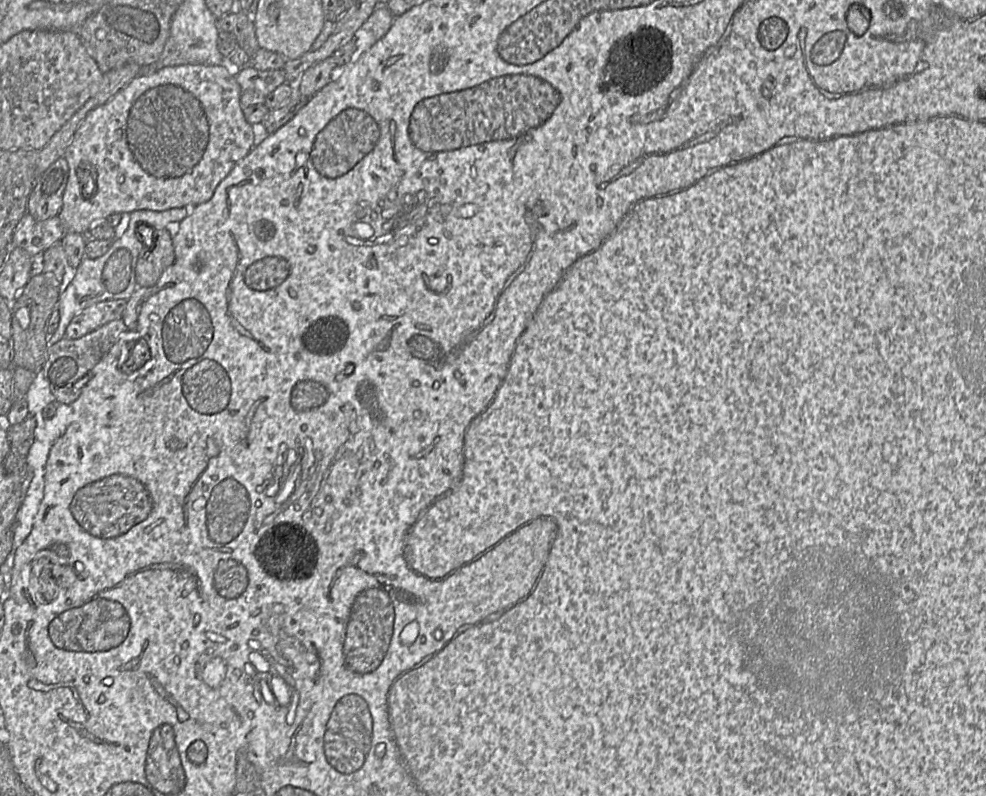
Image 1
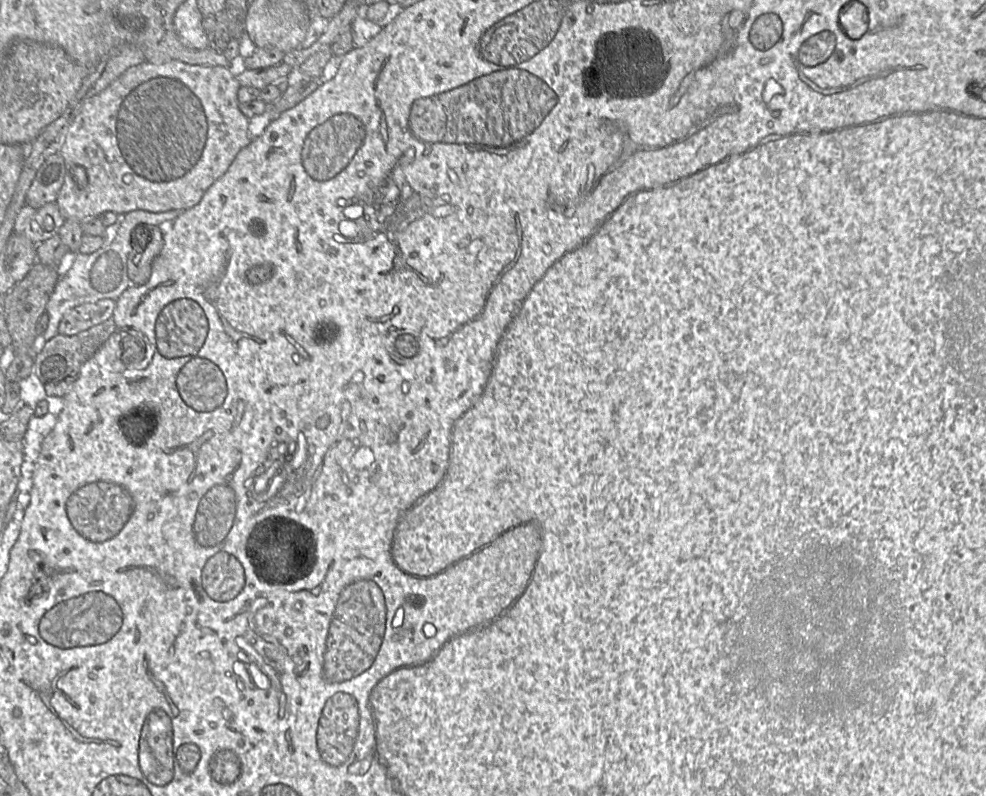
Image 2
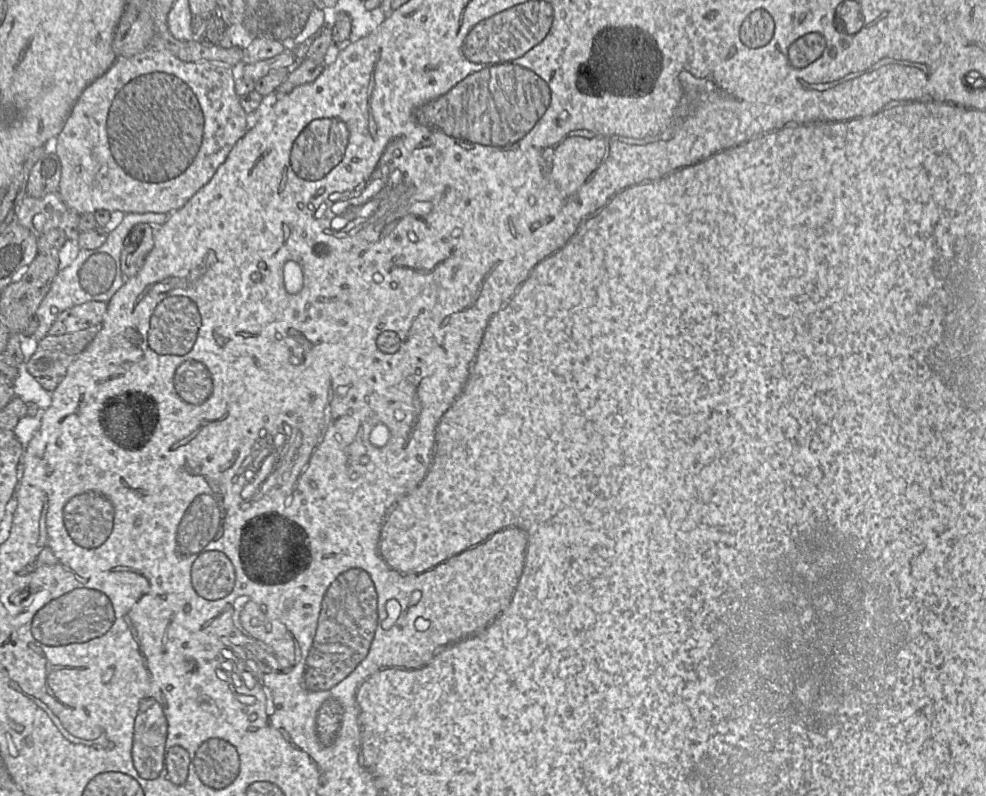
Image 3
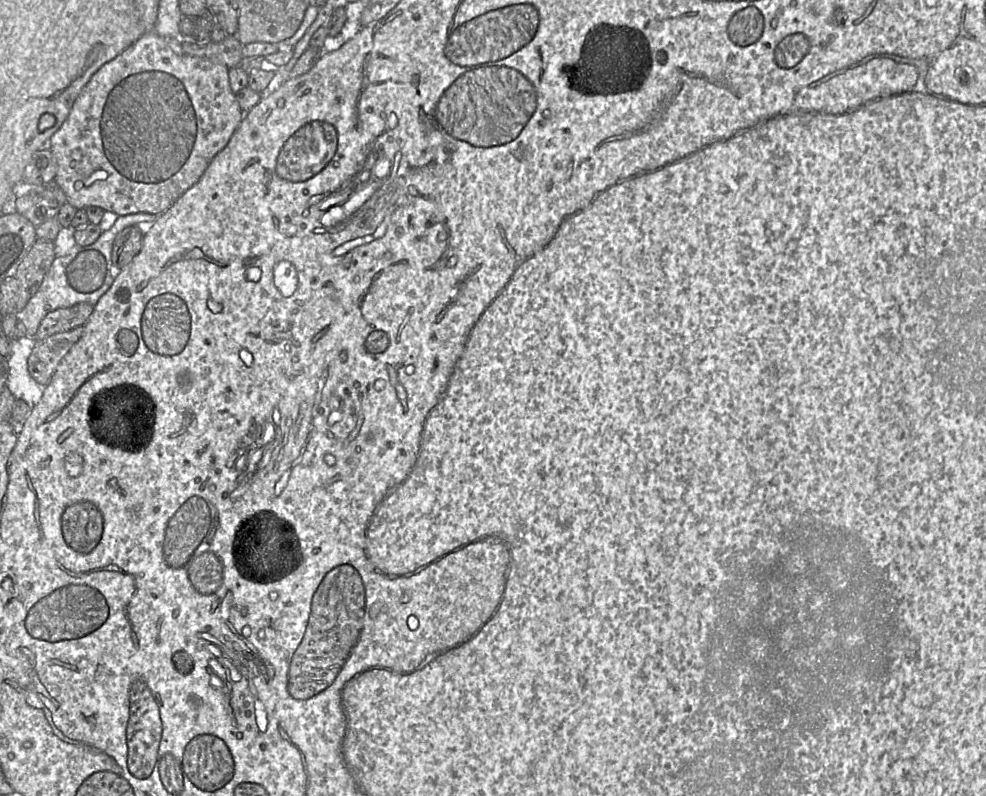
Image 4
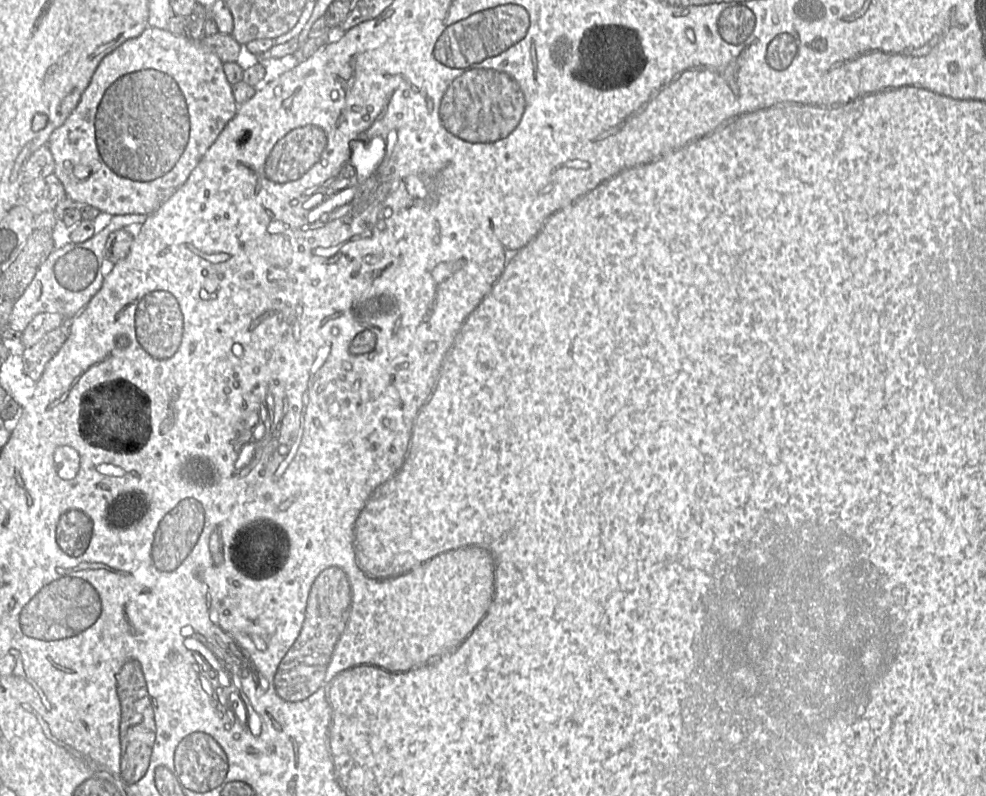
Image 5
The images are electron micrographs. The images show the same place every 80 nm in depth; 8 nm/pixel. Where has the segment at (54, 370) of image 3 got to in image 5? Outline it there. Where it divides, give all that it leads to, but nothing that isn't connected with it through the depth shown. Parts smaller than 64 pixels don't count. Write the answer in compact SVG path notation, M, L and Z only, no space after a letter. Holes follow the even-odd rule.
M66 321L31 347L26 347L23 353L23 366L26 375L38 381L46 364L55 356L69 336L69 326Z

